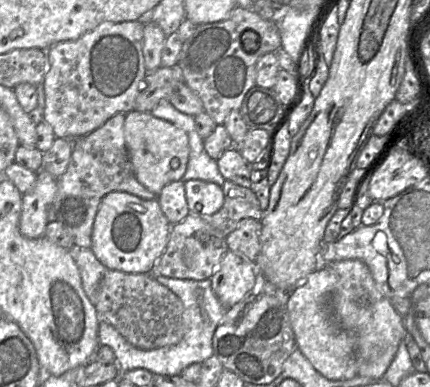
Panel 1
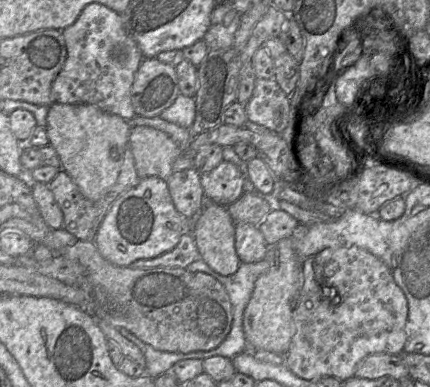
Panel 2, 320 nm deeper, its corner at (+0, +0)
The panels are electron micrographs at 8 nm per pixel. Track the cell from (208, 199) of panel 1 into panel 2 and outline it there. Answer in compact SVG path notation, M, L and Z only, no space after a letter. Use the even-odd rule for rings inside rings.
M223 160L211 171L200 174L208 202L229 206L244 193L244 178L237 165Z

